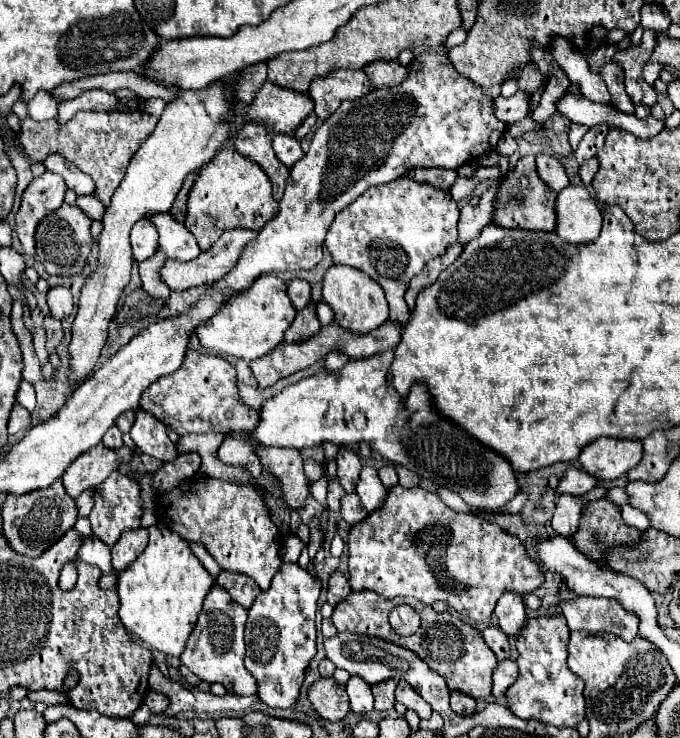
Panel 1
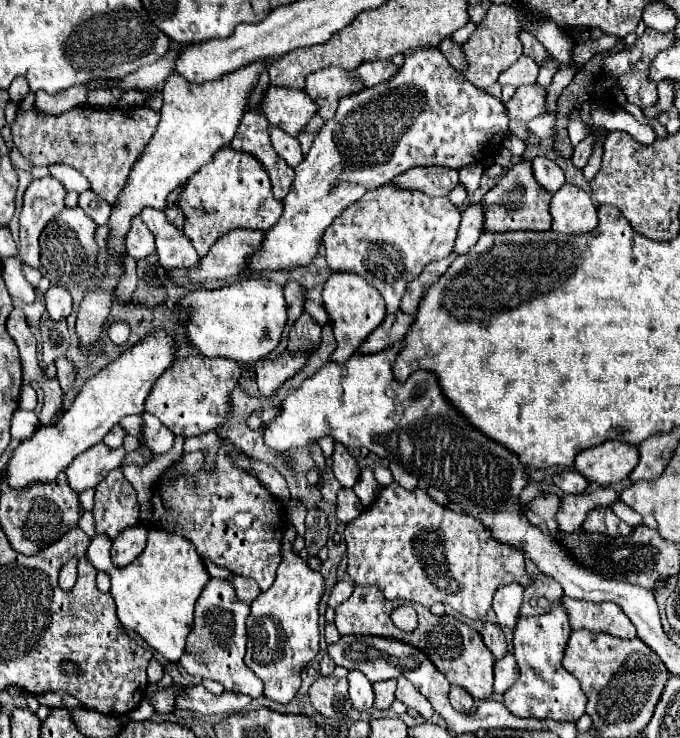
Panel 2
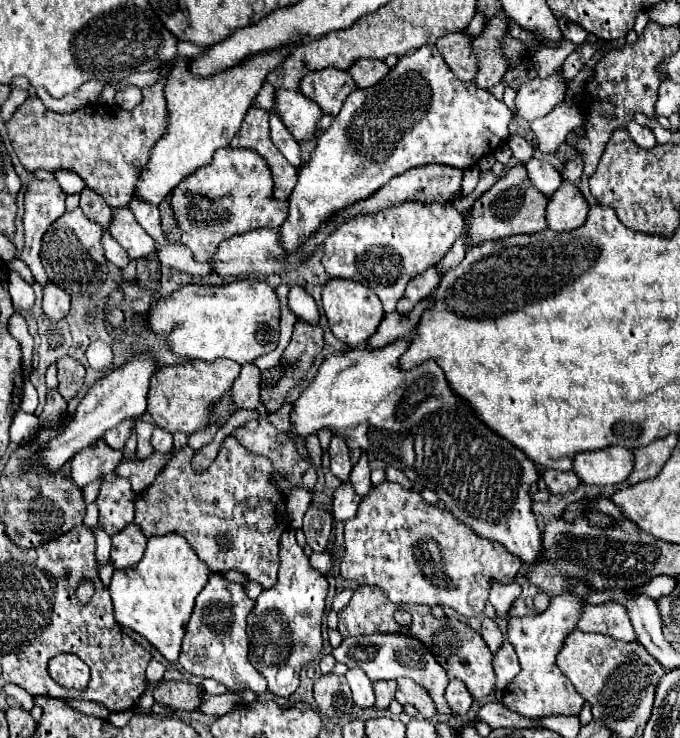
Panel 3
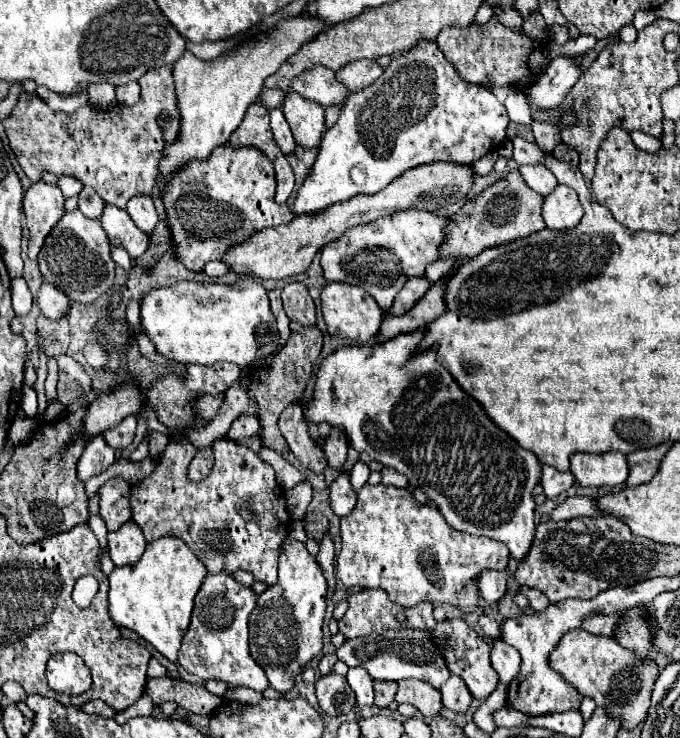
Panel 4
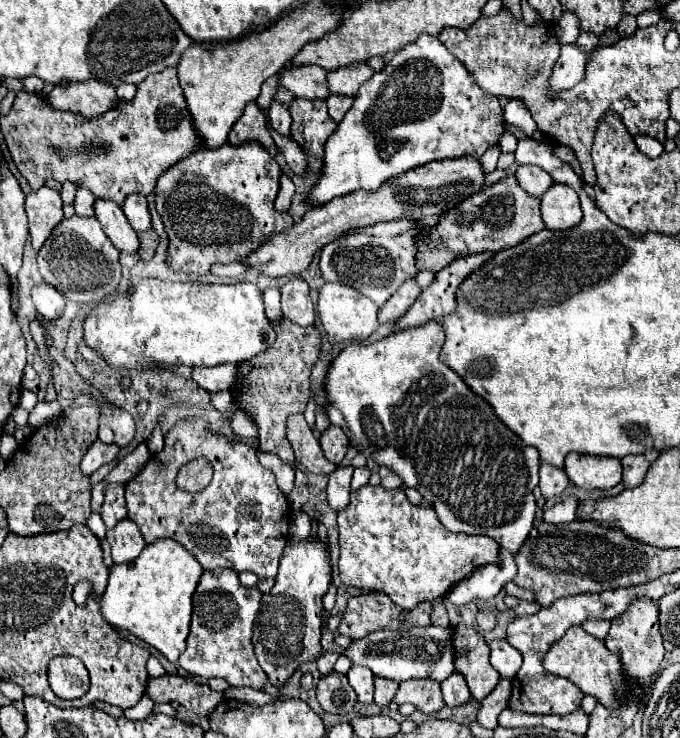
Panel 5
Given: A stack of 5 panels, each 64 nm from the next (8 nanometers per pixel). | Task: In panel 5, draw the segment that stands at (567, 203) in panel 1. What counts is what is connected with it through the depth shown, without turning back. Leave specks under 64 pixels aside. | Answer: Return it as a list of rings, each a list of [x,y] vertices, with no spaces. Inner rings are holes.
[[[554,184],[542,196],[542,220],[548,230],[568,230],[582,220],[580,200],[574,188]]]

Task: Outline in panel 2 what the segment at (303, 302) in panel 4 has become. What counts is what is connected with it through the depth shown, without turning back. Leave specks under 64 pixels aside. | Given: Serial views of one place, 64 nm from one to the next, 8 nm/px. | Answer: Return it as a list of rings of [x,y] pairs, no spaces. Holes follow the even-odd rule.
[[[306,300],[306,306],[304,306],[304,310],[318,322],[318,324],[326,324],[328,322],[328,312],[326,312],[326,308],[322,306],[322,304],[318,304],[318,302],[312,302],[312,300]]]

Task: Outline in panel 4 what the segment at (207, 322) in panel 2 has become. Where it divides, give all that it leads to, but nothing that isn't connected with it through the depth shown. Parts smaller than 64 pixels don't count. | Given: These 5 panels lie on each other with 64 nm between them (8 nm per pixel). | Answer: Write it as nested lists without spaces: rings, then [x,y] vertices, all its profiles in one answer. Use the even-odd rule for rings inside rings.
[[[244,278],[228,286],[180,282],[170,288],[150,290],[140,304],[140,312],[142,326],[156,350],[166,360],[182,364],[226,360],[246,368],[254,360],[270,356],[278,346],[278,328],[270,310],[268,290],[254,278]]]

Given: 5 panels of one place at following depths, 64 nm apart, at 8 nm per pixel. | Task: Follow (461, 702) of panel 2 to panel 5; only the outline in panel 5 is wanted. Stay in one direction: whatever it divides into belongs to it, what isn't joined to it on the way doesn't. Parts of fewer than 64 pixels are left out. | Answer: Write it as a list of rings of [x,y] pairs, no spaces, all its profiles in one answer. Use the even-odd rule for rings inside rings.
[[[458,672],[448,676],[442,682],[442,696],[444,696],[446,706],[450,706],[450,708],[466,704],[470,700],[470,692],[468,692],[468,686],[464,684],[464,676]]]

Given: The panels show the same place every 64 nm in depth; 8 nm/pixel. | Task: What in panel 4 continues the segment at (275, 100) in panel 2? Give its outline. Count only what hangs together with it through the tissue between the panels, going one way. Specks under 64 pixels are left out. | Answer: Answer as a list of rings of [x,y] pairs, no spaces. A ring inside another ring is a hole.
[[[288,92],[282,104],[282,112],[290,124],[298,146],[316,148],[326,132],[324,108],[312,100],[302,98],[296,92]]]

